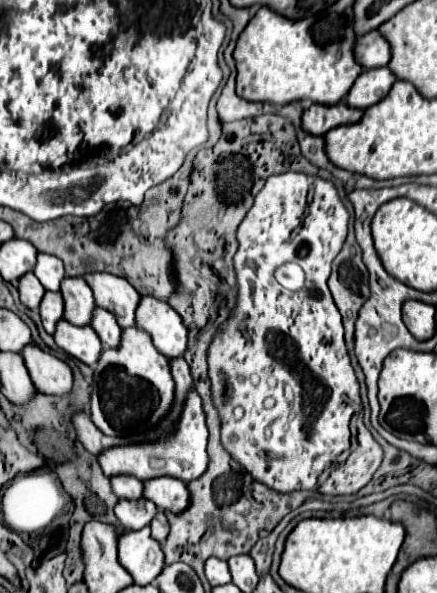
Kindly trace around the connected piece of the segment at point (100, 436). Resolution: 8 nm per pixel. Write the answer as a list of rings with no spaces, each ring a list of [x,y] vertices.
[[[75,411],[71,415],[71,423],[75,427],[75,433],[77,433],[77,441],[93,455],[97,455],[99,451],[107,449],[107,447],[113,447],[113,445],[121,445],[119,441],[125,441],[125,439],[113,439],[113,437],[107,437],[105,433],[101,433],[93,421],[89,419],[89,415],[85,411]]]

